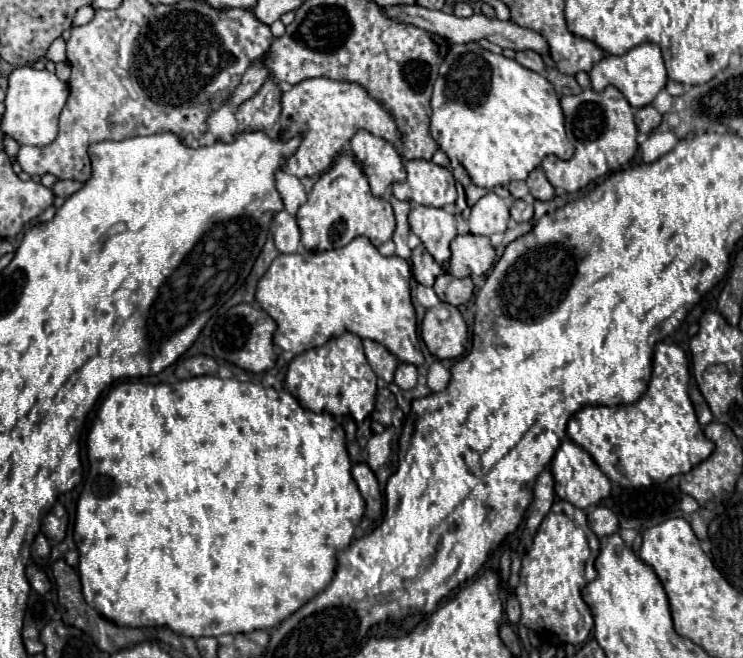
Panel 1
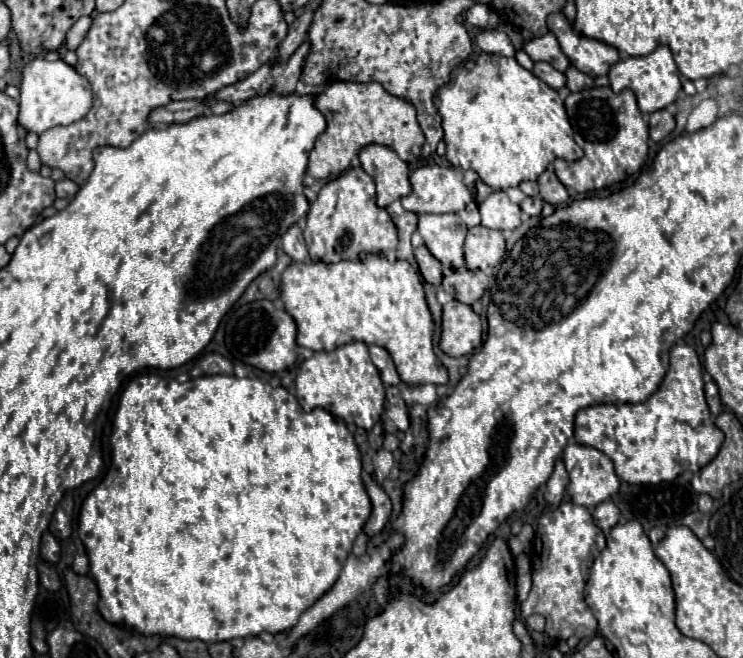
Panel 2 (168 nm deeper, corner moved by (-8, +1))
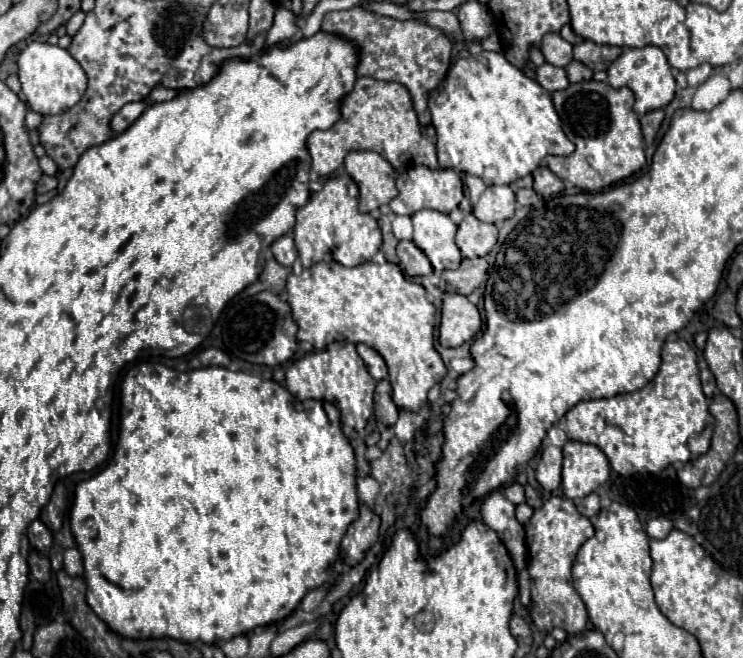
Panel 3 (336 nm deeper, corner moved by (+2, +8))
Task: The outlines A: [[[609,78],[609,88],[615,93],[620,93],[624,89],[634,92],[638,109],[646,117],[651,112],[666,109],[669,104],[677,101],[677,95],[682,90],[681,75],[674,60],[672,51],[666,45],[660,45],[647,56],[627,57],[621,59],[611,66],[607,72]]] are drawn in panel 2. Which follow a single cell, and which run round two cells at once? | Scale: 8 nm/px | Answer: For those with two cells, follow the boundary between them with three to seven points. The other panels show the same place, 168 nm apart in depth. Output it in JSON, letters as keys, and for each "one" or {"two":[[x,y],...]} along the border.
{"A":"one"}

